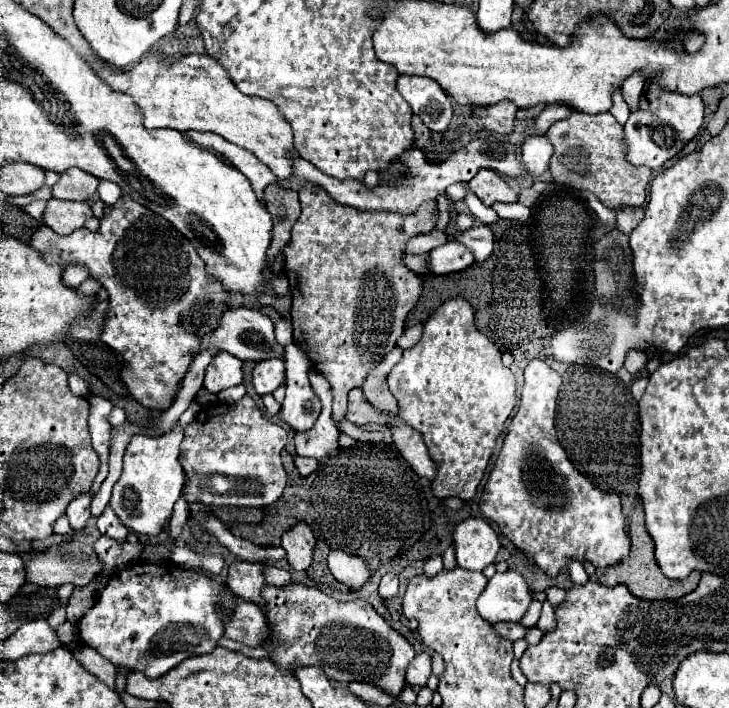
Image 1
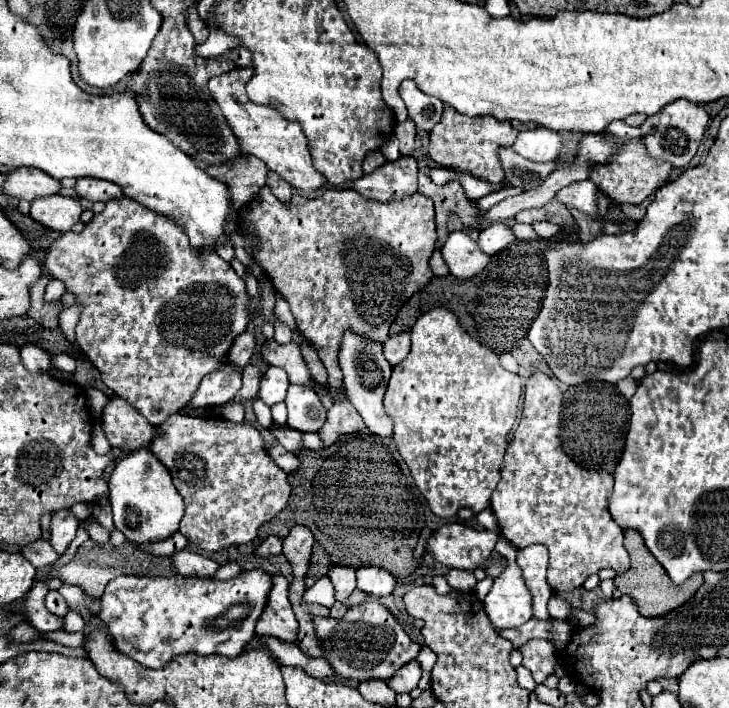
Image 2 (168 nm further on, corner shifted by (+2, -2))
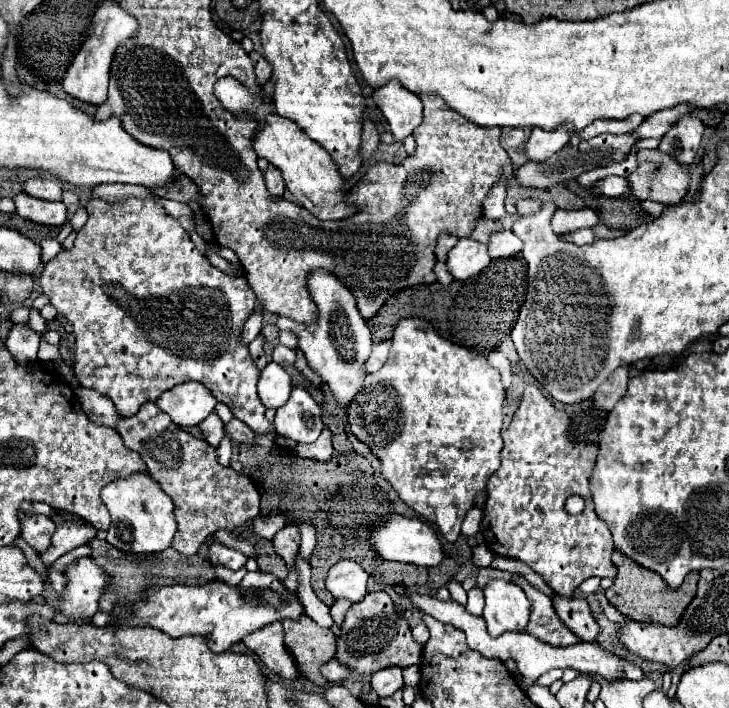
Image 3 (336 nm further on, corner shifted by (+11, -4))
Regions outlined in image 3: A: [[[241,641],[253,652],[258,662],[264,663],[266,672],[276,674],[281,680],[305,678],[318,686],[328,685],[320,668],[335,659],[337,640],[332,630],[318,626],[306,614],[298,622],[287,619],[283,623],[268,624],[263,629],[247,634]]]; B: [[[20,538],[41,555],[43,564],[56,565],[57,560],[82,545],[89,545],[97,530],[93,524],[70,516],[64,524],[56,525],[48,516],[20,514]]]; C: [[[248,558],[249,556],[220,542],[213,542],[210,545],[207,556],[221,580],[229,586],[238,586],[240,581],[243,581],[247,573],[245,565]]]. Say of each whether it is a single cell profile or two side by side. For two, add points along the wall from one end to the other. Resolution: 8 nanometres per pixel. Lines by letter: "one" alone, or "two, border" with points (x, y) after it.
A: two, border (283, 623), (282, 639), (284, 647), (291, 655), (302, 677)
B: two, border (57, 525), (51, 535), (50, 544), (42, 555)
C: two, border (214, 566), (225, 566), (230, 570), (244, 567)

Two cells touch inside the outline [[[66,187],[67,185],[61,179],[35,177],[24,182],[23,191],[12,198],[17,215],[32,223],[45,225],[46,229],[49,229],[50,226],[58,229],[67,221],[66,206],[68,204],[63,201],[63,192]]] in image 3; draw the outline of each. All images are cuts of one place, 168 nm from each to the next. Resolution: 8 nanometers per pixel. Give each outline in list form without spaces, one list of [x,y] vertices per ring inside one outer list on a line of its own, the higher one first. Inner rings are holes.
[[[31,178],[23,183],[23,191],[42,200],[49,200],[52,202],[63,201],[63,192],[67,185],[61,179],[51,178]]]
[[[20,191],[12,199],[18,216],[38,225],[45,225],[46,229],[50,226],[58,229],[67,221],[66,206],[68,204],[64,201],[42,200],[24,191]]]

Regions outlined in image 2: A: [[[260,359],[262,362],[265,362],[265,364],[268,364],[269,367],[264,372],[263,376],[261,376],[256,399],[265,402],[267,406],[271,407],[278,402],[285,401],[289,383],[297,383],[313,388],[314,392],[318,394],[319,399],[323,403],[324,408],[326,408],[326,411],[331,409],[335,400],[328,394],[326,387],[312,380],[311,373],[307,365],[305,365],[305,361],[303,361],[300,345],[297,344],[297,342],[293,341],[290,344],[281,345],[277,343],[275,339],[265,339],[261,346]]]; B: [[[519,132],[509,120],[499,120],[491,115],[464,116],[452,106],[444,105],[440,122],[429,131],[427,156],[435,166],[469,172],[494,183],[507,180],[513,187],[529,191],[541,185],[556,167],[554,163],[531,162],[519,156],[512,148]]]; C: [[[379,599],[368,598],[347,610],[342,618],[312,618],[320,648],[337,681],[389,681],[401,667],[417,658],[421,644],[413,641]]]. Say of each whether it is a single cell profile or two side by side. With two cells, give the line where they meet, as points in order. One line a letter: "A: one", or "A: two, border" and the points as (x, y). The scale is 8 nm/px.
A: two, border (269, 366), (273, 365), (283, 368), (290, 382)
B: two, border (511, 146), (502, 145), (496, 151), (496, 156), (505, 179)
C: one

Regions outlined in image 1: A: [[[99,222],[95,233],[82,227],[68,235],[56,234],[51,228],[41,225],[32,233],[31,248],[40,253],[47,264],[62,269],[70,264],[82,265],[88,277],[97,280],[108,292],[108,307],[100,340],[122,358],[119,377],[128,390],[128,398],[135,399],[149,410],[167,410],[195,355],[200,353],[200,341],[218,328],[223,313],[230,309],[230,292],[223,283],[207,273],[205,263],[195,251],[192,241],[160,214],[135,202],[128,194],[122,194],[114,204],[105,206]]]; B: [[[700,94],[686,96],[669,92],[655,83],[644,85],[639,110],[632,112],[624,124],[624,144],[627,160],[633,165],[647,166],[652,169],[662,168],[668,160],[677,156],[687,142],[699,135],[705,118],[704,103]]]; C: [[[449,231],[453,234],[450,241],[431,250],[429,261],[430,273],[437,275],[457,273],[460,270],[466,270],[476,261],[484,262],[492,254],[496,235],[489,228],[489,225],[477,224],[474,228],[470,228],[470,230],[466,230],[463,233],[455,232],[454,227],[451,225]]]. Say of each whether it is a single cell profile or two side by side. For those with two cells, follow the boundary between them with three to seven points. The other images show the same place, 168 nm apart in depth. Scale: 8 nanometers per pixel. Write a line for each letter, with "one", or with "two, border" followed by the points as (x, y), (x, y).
A: one
B: one
C: two, border (450, 241), (456, 240), (462, 243), (476, 260)

